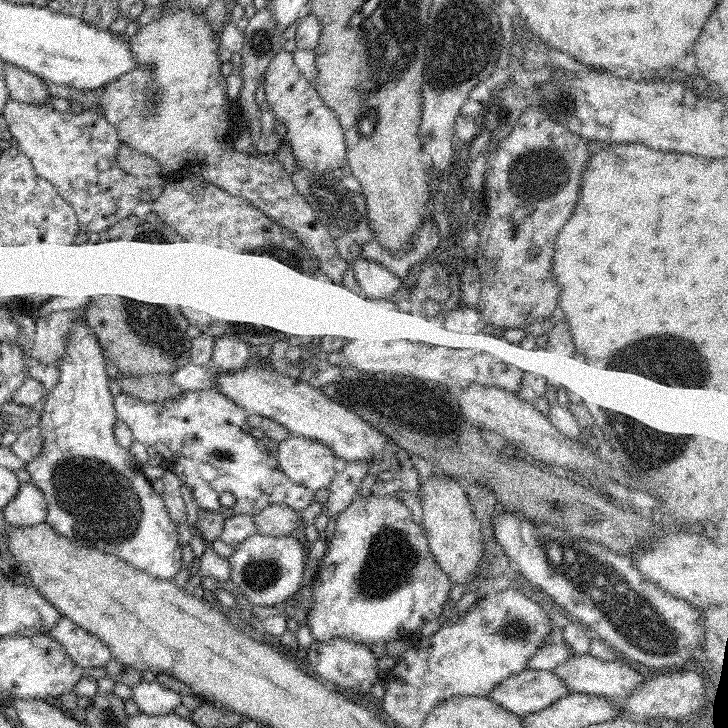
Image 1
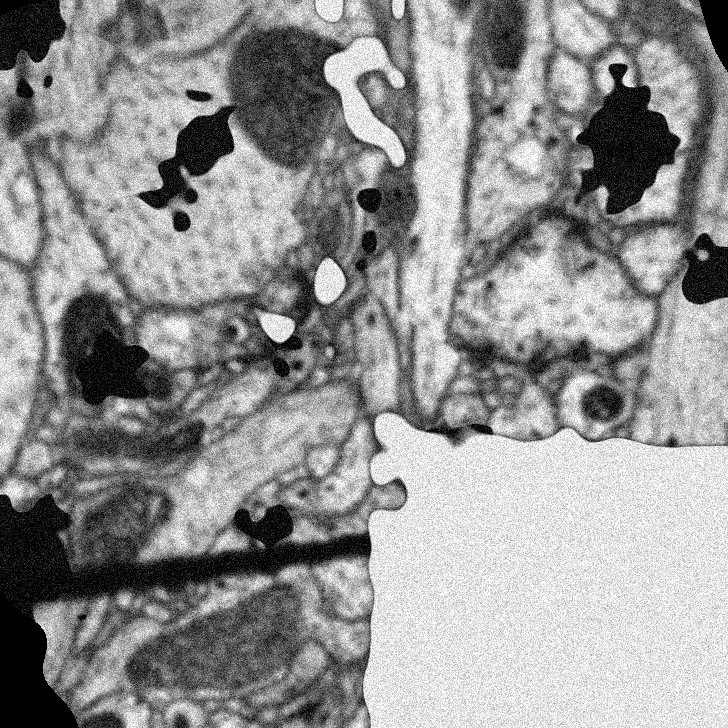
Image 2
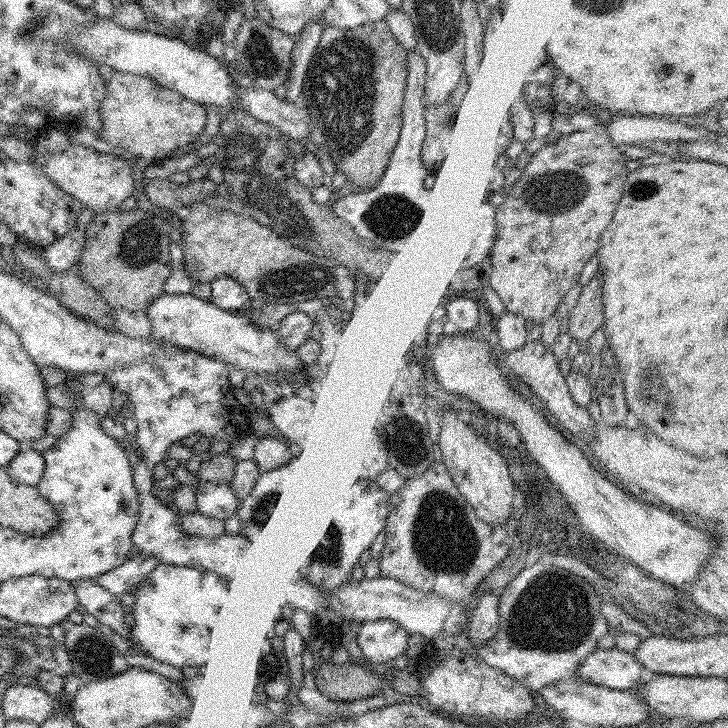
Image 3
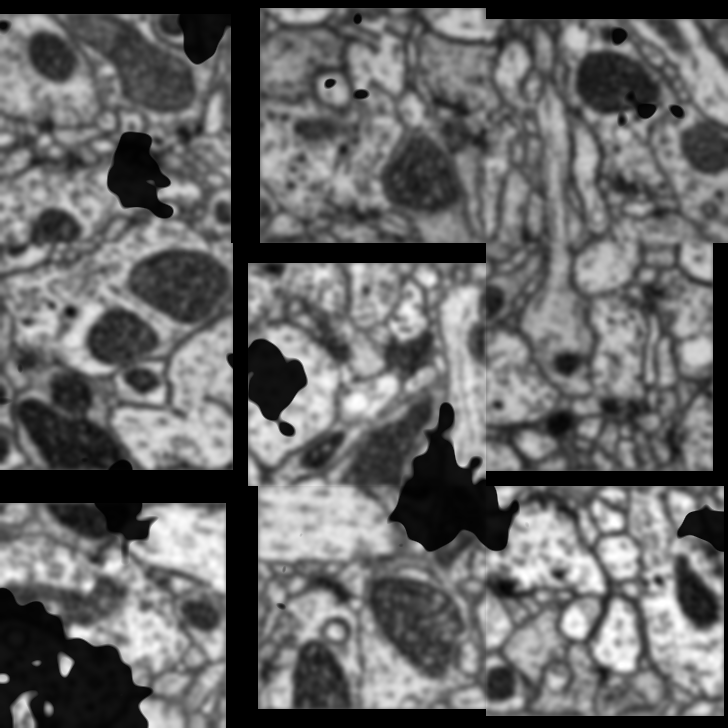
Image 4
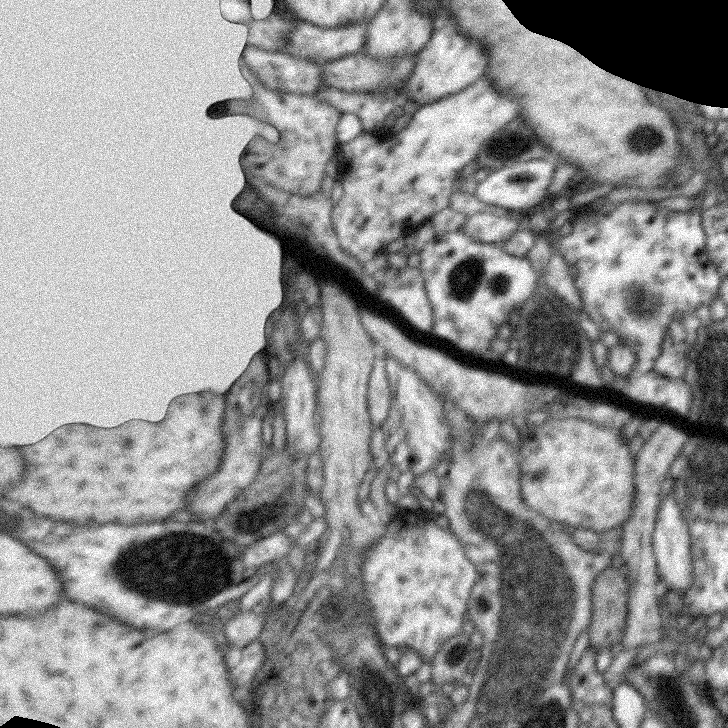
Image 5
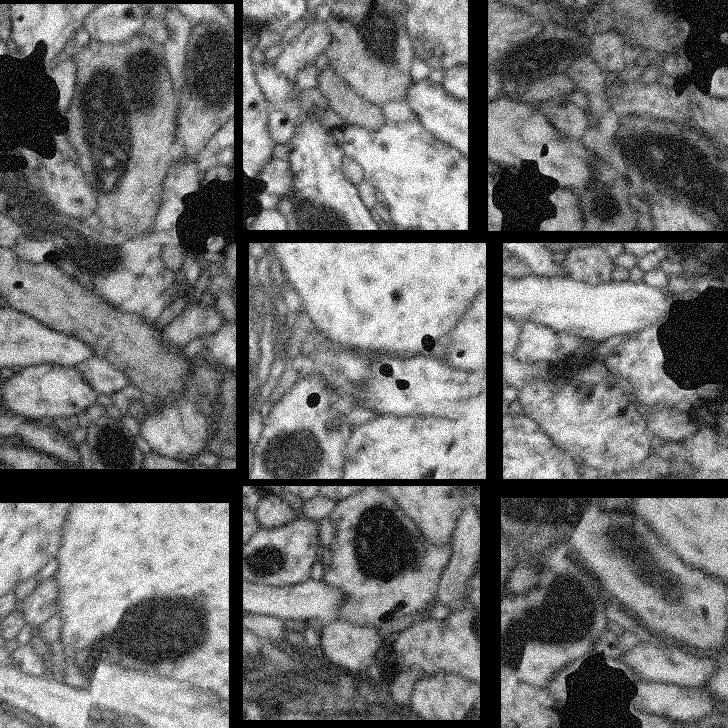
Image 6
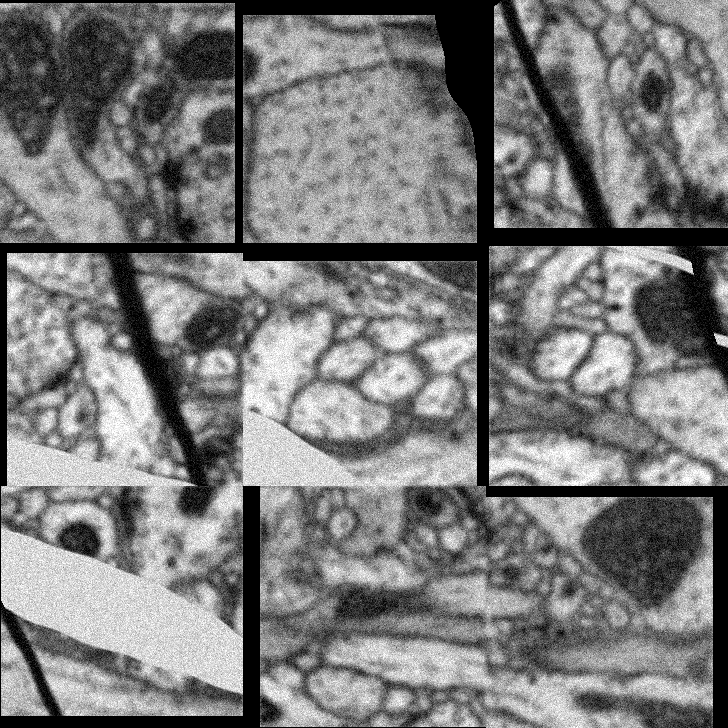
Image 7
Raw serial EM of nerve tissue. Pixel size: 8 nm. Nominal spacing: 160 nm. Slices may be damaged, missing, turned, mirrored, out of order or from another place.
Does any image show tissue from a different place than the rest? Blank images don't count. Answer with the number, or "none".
4

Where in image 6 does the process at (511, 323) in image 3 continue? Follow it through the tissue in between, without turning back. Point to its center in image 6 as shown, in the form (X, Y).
(718, 82)

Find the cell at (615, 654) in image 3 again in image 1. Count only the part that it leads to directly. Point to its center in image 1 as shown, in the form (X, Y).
(533, 690)

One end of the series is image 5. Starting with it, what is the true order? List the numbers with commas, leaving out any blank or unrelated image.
5, 2, 7, 1, 6, 3

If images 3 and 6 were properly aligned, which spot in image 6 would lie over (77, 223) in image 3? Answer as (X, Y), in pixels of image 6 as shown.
(605, 468)

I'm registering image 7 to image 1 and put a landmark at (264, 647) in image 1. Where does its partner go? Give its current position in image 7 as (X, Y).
(84, 665)

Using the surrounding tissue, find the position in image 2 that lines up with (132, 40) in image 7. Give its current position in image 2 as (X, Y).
(66, 406)

